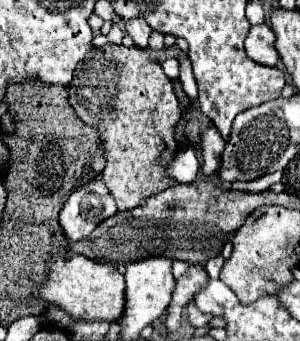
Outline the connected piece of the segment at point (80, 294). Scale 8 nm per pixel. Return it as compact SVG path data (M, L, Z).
M68 245L64 251L60 249L58 253L52 255L52 265L48 273L48 281L44 287L40 287L40 297L44 301L54 303L58 307L64 307L68 315L74 319L84 319L84 321L118 321L120 313L124 311L124 275L116 267L102 267L94 263L88 257L76 255L70 257L68 261L64 259Z

